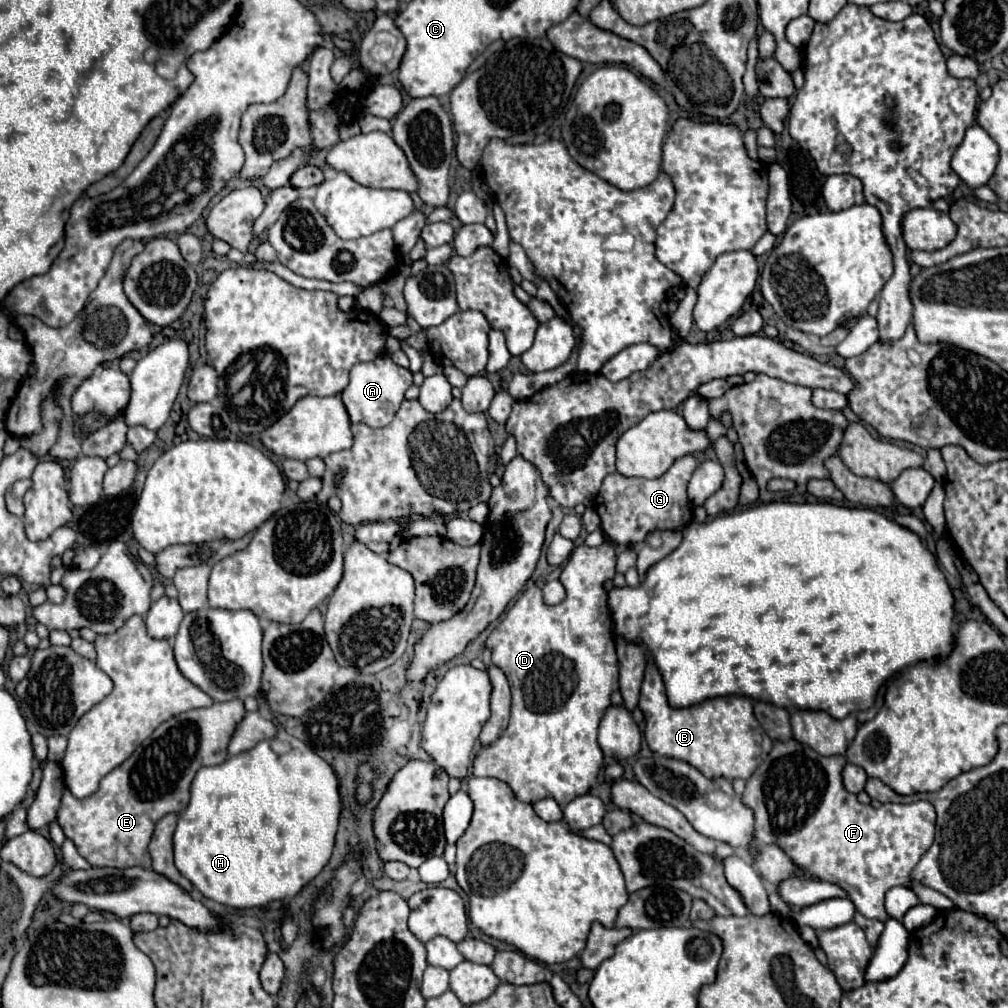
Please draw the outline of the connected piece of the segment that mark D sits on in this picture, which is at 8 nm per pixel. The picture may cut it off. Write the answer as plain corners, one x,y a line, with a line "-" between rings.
603,543
599,547
577,545
559,577
567,591
565,601
549,607
543,603
541,589
531,585
521,597
517,597
513,607
487,639
487,647
493,651
493,665
501,667
509,679
513,703
509,727
495,743
479,749
473,759
473,775
505,781
519,801
535,803
551,797
559,807
565,807
575,797
589,793
603,765
603,751
597,745
597,727
605,709
611,705
611,693
619,687
613,623
607,607
607,591
603,587
603,583
613,579
613,575
615,549
611,543

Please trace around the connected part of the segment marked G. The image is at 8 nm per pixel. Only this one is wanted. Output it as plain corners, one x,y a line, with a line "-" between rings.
693,455
679,457
673,467
659,479
607,475
593,501
593,509
601,517
601,531
611,543
639,545
655,529
683,529
693,519
693,507
687,499
687,483
697,469

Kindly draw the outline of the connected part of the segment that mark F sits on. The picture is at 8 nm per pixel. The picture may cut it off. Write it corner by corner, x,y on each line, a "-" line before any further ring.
791,739
787,743
775,741
769,757
759,765
759,769
751,775
747,781
743,803
755,811
755,841
757,843
771,843
779,845
797,865
805,867
811,879
831,881
843,887
849,895
849,899
855,903
857,911
869,919
887,921
887,911
883,905
887,889
895,885
913,887
919,899
923,899
925,905
933,905
935,909
957,909
951,899
945,895
921,887
919,883
911,881
909,873
921,859
921,855
931,847
933,835
935,835
935,809
929,801
915,801
909,805
897,805
897,803
883,803
881,807
863,805
857,801
853,793
847,793
843,789
841,771
845,765
845,757
833,755
823,757
817,755
811,747

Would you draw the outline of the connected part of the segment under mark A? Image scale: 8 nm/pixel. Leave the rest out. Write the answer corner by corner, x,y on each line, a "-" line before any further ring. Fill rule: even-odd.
381,355
375,361
357,363
351,369
351,381
347,389
341,393
341,399
347,407
351,423
365,423
369,427
385,427
393,421
401,401
405,399
405,391
411,385
413,385
411,371
395,365
389,355

